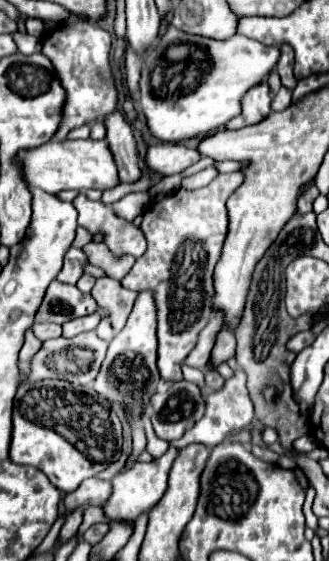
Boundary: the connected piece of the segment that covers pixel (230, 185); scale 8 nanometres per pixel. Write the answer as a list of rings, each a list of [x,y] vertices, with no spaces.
[[[230,173],[230,175],[218,175],[210,185],[200,189],[176,189],[174,195],[164,197],[160,201],[152,201],[144,213],[142,213],[142,233],[148,241],[146,253],[136,259],[130,273],[122,279],[122,285],[126,289],[148,289],[154,293],[156,303],[156,319],[158,319],[158,369],[164,381],[174,383],[182,379],[180,363],[186,359],[186,355],[194,349],[198,333],[204,329],[204,325],[214,315],[212,299],[214,299],[214,267],[222,255],[222,245],[228,235],[228,211],[226,211],[226,199],[242,185],[244,173]]]

